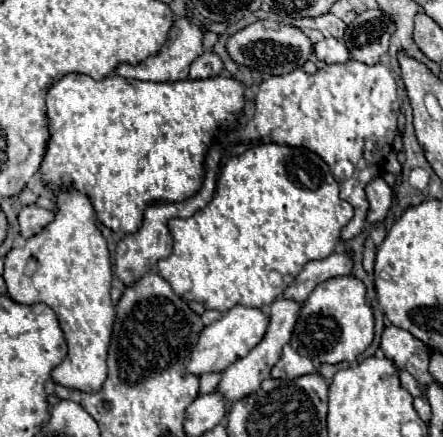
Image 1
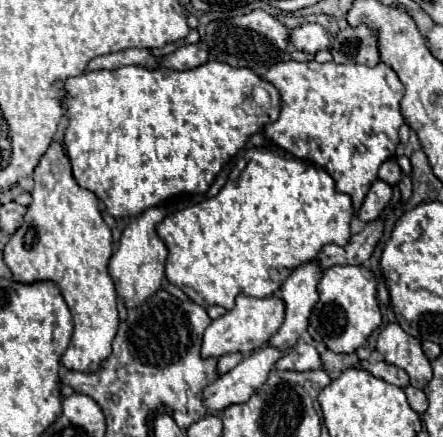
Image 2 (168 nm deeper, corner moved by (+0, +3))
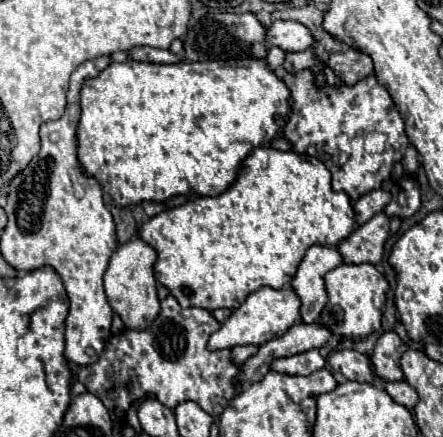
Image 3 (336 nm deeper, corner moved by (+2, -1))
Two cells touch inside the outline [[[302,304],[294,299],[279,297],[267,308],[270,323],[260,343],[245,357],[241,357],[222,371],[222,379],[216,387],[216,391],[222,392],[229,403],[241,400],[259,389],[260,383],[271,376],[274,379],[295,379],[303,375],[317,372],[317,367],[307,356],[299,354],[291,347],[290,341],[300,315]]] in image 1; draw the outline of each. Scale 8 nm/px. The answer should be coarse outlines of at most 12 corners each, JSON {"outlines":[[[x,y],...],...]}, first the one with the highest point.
{"outlines":[[[268,306],[260,343],[222,371],[216,391],[229,403],[253,394],[290,344],[301,308]],[[290,344],[271,368],[274,379],[295,379],[317,372],[307,356]]]}

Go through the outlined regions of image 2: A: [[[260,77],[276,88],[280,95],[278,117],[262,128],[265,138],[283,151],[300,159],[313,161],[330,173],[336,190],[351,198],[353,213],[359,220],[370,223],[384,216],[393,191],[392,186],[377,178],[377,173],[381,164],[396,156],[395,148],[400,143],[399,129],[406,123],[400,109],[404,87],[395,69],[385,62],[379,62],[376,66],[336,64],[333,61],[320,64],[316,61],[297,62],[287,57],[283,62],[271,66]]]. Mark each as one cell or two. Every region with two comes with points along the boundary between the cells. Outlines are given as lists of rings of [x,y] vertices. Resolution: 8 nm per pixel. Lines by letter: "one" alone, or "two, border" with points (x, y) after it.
A: two, border (377, 179), (370, 185), (357, 211), (357, 215)

